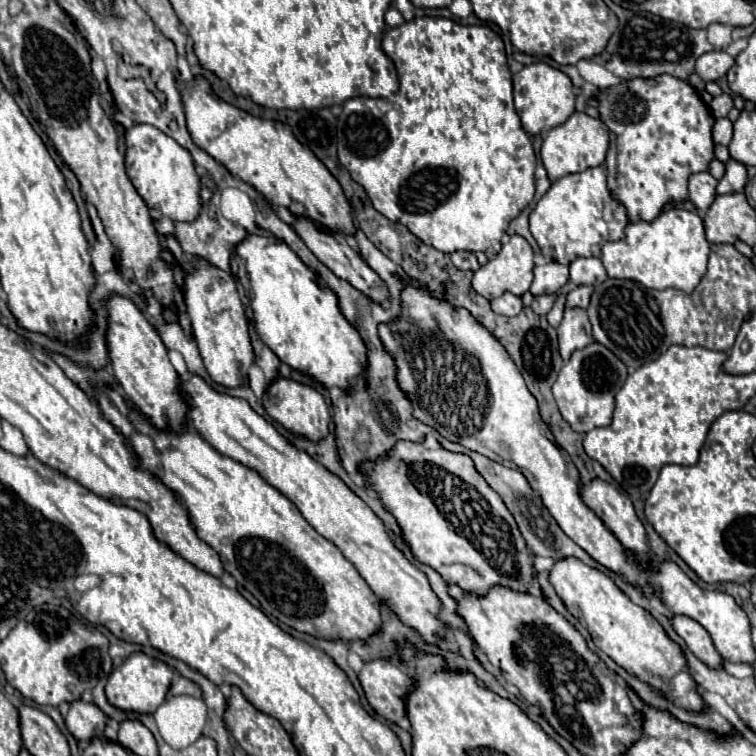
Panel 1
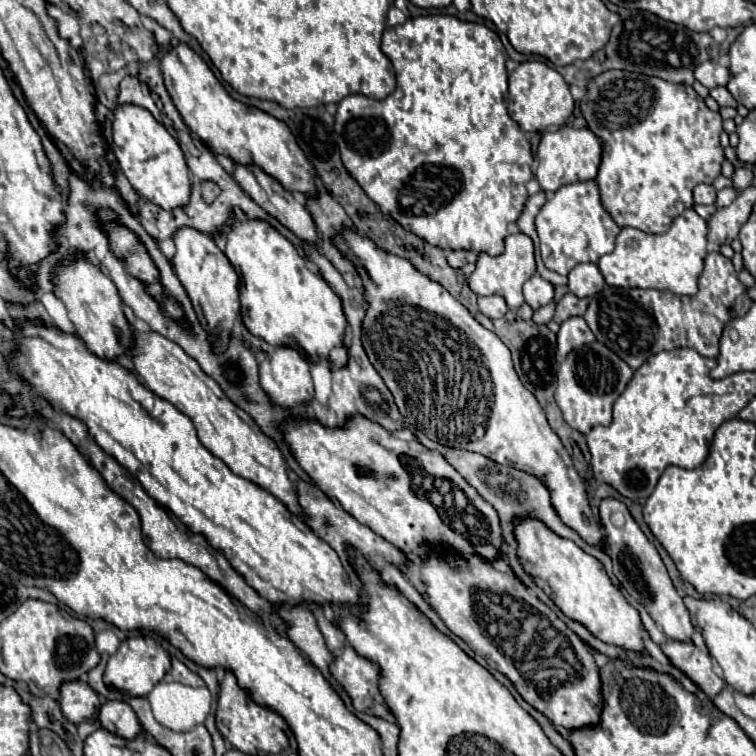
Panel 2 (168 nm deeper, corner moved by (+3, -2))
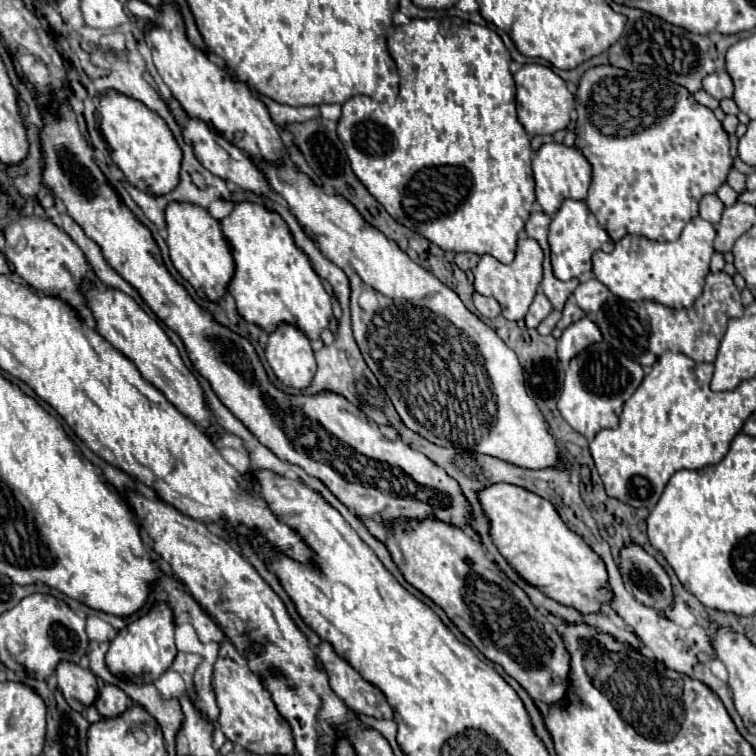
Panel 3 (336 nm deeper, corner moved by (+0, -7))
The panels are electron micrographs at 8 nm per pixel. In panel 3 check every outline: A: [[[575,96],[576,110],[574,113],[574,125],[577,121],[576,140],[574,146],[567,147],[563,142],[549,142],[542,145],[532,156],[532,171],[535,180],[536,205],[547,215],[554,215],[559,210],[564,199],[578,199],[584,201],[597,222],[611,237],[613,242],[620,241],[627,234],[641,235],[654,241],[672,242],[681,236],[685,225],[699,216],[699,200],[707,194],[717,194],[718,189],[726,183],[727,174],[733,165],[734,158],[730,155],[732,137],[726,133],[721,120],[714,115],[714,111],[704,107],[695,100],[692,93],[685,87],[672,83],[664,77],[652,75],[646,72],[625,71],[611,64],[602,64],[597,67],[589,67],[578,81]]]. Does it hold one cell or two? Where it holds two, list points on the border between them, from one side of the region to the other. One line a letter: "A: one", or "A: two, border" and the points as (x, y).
A: two, border (574, 145), (585, 157), (592, 171), (587, 194), (583, 199)

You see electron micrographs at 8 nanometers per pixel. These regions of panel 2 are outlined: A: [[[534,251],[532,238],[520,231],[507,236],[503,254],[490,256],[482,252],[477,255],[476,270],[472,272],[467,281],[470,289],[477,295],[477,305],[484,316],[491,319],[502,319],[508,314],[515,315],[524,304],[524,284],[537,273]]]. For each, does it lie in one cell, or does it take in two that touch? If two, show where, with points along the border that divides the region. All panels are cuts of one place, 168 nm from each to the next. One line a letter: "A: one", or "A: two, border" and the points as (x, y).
A: two, border (477, 297), (479, 295), (499, 295), (510, 313)

